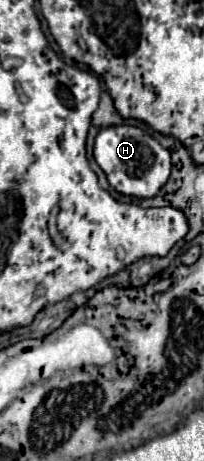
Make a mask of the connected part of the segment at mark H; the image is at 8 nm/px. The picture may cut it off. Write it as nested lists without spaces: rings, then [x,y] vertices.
[[[115,125],[101,129],[95,137],[93,157],[97,165],[105,171],[109,185],[121,195],[147,199],[155,197],[159,189],[167,183],[171,173],[171,153],[163,149],[157,139],[133,125]]]

